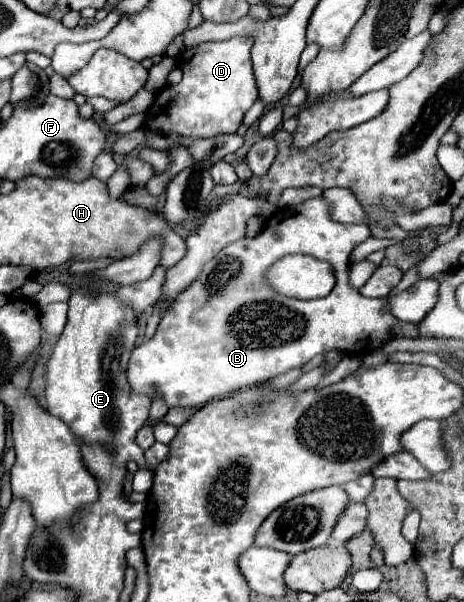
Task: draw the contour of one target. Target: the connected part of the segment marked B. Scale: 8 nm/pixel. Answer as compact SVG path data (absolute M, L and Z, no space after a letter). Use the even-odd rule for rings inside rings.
M327 189L323 191L323 199L307 199L295 207L277 209L267 219L265 229L257 237L243 237L223 247L223 251L219 251L211 261L205 263L195 283L181 291L171 303L171 307L165 311L155 335L133 349L127 367L127 381L133 393L147 395L151 401L163 397L167 407L201 407L203 403L209 403L211 399L223 399L223 395L231 395L237 389L269 381L293 367L307 363L317 353L337 349L347 353L362 352L364 355L393 339L397 319L389 313L389 303L386 299L363 297L347 281L351 253L357 245L370 237L371 232L367 225L341 225L335 221L361 223L363 209L351 209L349 189ZM323 199L333 201L333 221L329 219L327 205ZM285 255L313 255L319 261L331 263L337 277L333 291L327 297L309 301L285 297L273 291L267 283L267 271Z

